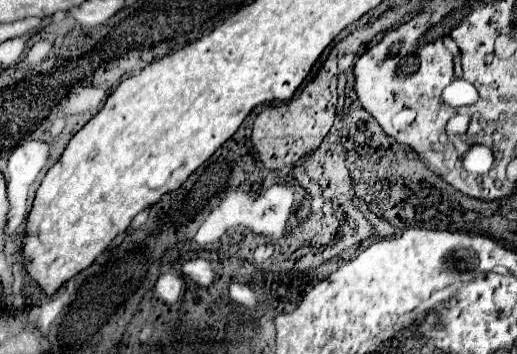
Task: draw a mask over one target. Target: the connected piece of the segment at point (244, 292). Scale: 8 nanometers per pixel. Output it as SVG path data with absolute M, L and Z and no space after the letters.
M230 285L230 299L244 305L244 307L258 307L258 301L254 301L254 291L248 285Z

